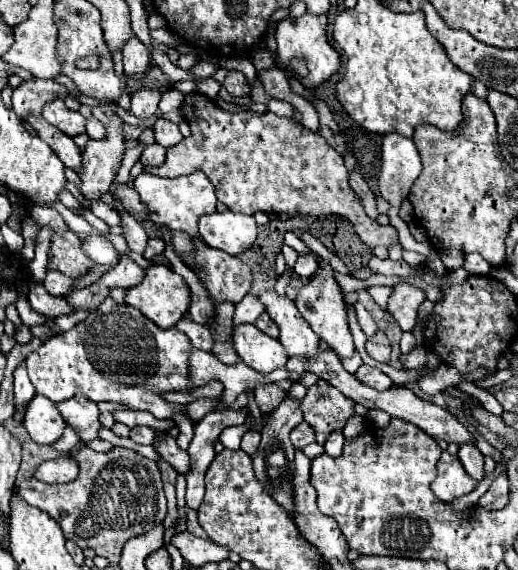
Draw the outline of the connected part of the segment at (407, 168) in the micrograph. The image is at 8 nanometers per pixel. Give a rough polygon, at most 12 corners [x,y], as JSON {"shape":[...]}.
{"shape":[[383,135],[381,197],[391,203],[389,219],[399,243],[431,257],[399,219],[399,205],[421,173],[421,157],[411,139]]}

